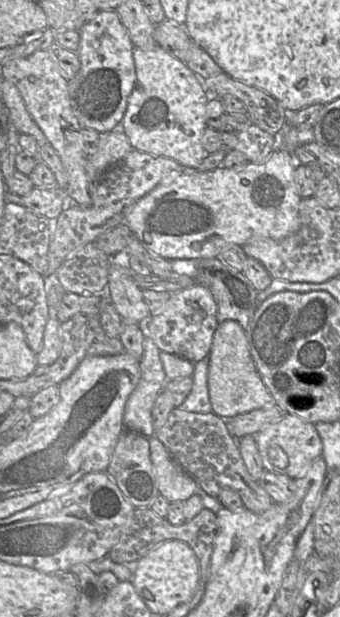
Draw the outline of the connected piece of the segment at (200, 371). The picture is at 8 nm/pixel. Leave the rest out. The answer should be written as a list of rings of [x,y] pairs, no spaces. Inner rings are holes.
[[[208,356],[194,363],[194,371],[191,376],[193,386],[188,396],[179,407],[181,410],[196,413],[212,412],[207,385],[208,365]]]

